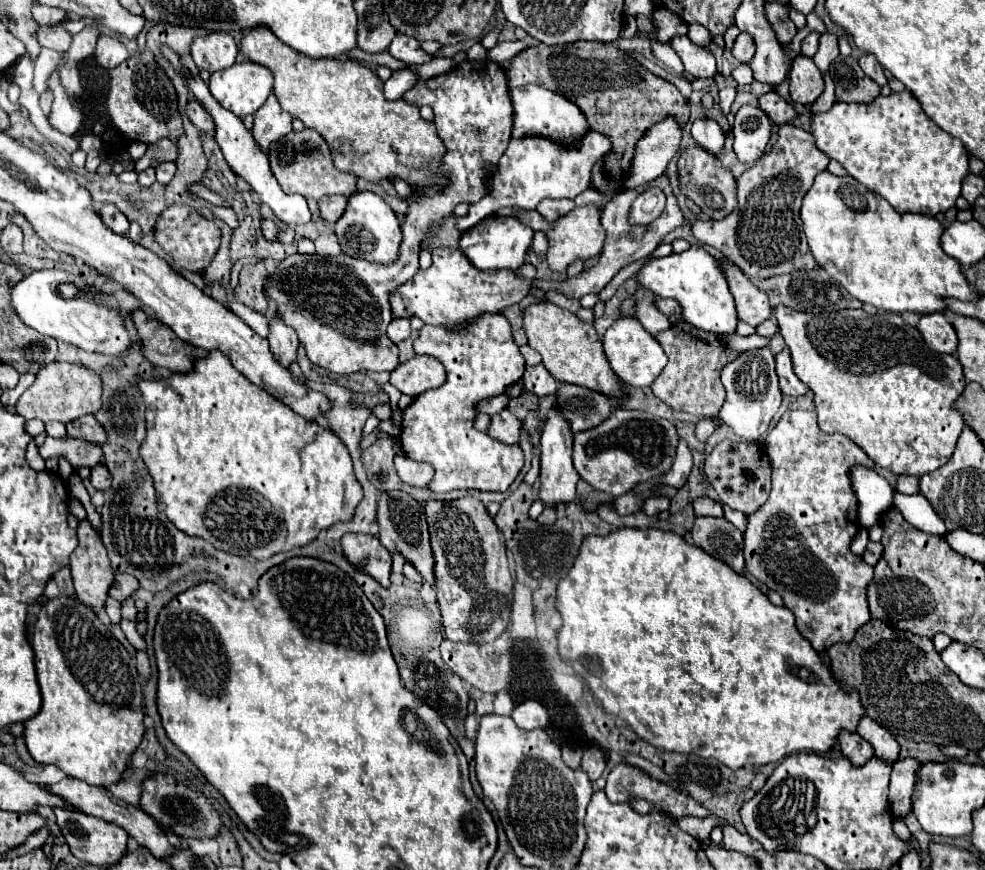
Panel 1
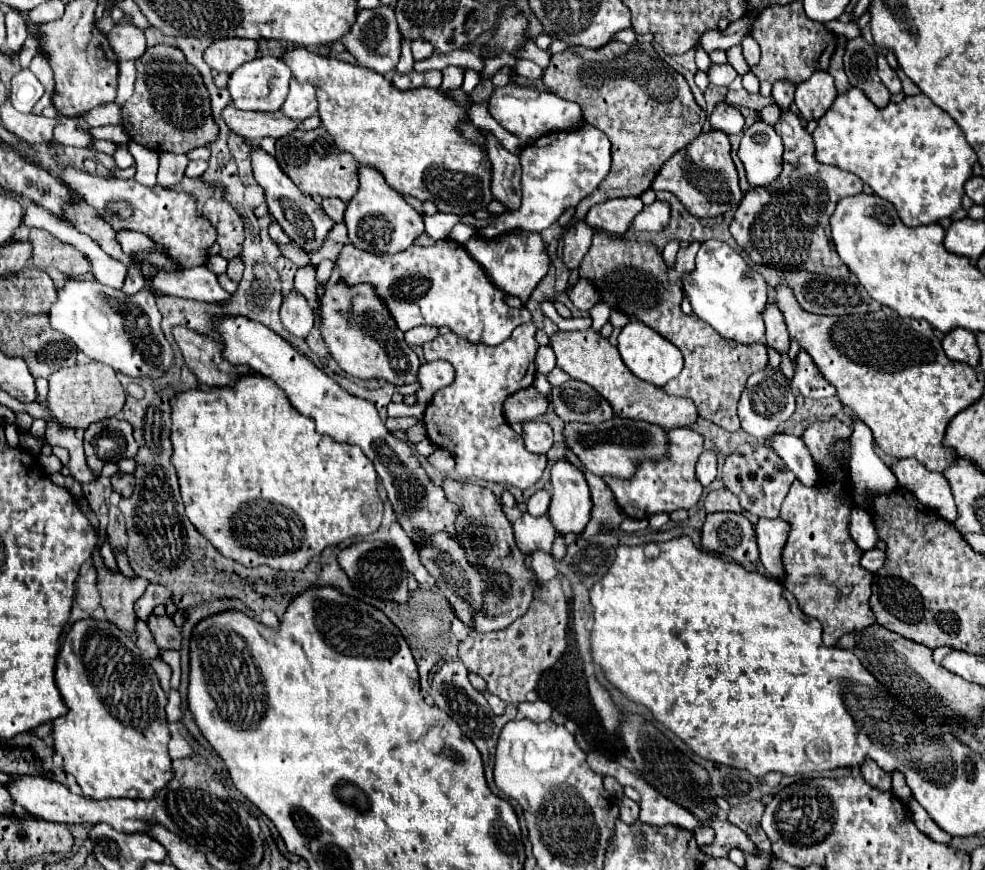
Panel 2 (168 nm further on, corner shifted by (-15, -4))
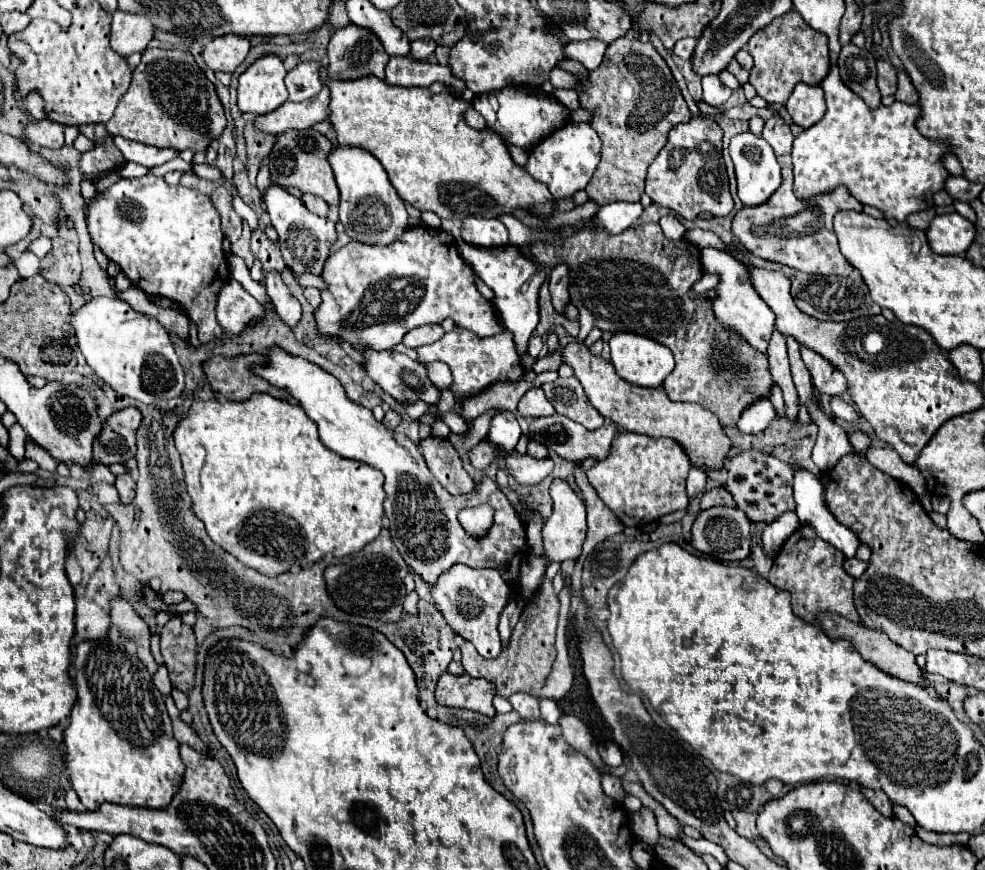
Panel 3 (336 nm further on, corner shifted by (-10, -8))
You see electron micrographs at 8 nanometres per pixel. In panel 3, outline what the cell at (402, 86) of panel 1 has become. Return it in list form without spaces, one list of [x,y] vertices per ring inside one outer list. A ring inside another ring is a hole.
[[[408,56],[390,58],[386,64],[386,82],[392,86],[430,86],[432,82],[448,82],[458,90],[464,90],[466,84],[452,76],[448,66],[420,62]]]

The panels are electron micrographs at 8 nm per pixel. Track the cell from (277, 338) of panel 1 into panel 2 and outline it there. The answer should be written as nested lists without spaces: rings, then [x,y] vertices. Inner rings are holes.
[[[291,292],[281,304],[281,324],[297,338],[307,338],[315,324],[315,312],[299,292]]]

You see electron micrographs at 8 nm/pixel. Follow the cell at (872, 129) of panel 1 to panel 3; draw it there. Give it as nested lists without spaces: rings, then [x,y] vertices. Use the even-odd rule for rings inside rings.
[[[830,68],[830,74],[822,80],[822,90],[826,94],[826,114],[820,122],[806,128],[796,140],[792,148],[792,162],[794,162],[794,194],[798,198],[810,200],[814,196],[828,194],[838,186],[844,186],[850,196],[854,196],[862,204],[876,206],[884,212],[888,220],[904,222],[908,214],[926,210],[934,206],[932,194],[944,188],[948,172],[942,166],[940,156],[950,152],[946,144],[924,138],[916,130],[916,118],[920,114],[920,106],[908,106],[904,102],[894,102],[892,106],[878,106],[878,110],[868,108],[862,98],[858,98],[848,86],[842,84],[838,76],[838,68]]]

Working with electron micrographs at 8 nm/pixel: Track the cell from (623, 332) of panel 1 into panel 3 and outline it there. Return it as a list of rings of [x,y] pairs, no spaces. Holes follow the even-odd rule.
[[[616,332],[608,344],[610,344],[610,356],[612,356],[614,370],[618,372],[620,378],[624,378],[630,384],[644,386],[644,388],[656,388],[656,386],[662,386],[664,378],[674,370],[672,352],[666,346],[646,336],[638,336],[632,332]]]

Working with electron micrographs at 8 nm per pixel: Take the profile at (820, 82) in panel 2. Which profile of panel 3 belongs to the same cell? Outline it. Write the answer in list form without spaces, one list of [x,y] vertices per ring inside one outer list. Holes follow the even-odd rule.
[[[798,84],[786,102],[786,110],[792,116],[794,124],[798,124],[802,128],[814,126],[826,112],[822,88]]]

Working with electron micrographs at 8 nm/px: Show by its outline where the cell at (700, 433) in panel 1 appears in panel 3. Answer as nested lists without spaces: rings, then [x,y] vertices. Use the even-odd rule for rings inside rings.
[[[692,466],[688,480],[686,480],[686,492],[688,492],[688,500],[692,500],[694,496],[698,496],[700,492],[704,492],[706,486],[706,472],[702,472],[700,468]]]

